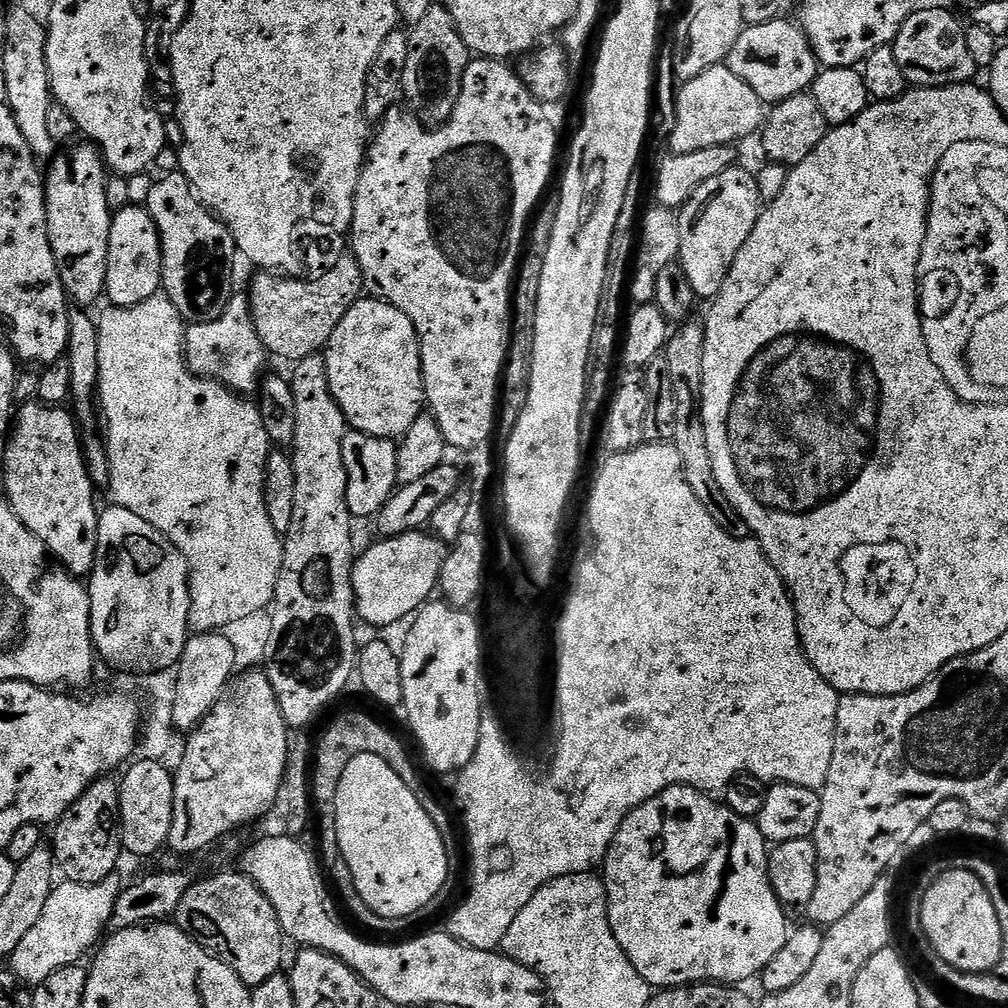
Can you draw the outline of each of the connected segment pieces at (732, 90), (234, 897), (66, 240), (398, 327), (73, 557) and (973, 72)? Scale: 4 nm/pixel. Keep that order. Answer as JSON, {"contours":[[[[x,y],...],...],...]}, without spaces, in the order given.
{"contours":[[[[727,63],[702,70],[698,78],[683,81],[676,96],[676,125],[672,128],[672,152],[690,153],[706,146],[735,145],[736,140],[755,137],[766,119],[764,101],[728,68]]],[[[239,870],[220,872],[217,876],[208,876],[205,880],[197,879],[186,890],[182,902],[174,917],[176,927],[187,932],[196,943],[207,948],[214,956],[219,956],[223,964],[228,964],[240,976],[240,981],[249,989],[257,988],[266,978],[277,975],[281,971],[280,963],[284,960],[284,944],[286,937],[278,914],[270,904],[270,898],[250,877]]],[[[83,143],[77,148],[68,146],[57,151],[47,165],[44,182],[50,246],[58,262],[64,291],[76,306],[89,306],[105,295],[110,226],[114,215],[106,202],[106,165],[91,143]]],[[[375,298],[356,300],[346,310],[346,318],[334,326],[322,355],[330,394],[348,419],[349,429],[395,441],[425,411],[420,343],[410,318],[393,304]]],[[[21,403],[4,448],[4,488],[14,514],[47,546],[49,553],[77,578],[89,575],[96,561],[96,492],[82,447],[82,432],[73,413],[64,406]]],[[[921,6],[898,30],[891,45],[902,74],[906,74],[909,85],[918,88],[941,88],[951,84],[967,84],[975,81],[978,69],[970,50],[966,47],[966,28],[952,12],[944,8]]]]}

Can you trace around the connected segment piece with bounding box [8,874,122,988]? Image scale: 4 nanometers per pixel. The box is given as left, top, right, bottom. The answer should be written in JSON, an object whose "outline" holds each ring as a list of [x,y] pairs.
{"outline":[[[113,874],[93,884],[73,880],[57,883],[43,907],[41,918],[9,956],[8,966],[15,976],[33,988],[44,982],[54,970],[83,961],[83,956],[101,943],[104,927],[107,929],[111,925],[116,899],[122,891],[118,877]]]}

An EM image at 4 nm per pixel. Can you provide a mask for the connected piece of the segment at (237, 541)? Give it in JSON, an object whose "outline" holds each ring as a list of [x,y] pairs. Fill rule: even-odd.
{"outline":[[[157,294],[146,298],[146,302],[138,302],[138,306],[129,308],[105,307],[105,312],[98,316],[98,408],[102,420],[108,423],[106,447],[108,449],[108,483],[107,491],[112,491],[111,503],[117,508],[125,508],[138,518],[150,522],[168,541],[178,549],[188,563],[188,589],[190,590],[190,618],[188,619],[193,633],[214,632],[222,630],[228,623],[237,622],[255,612],[263,612],[276,599],[276,587],[284,561],[284,542],[281,533],[277,532],[274,522],[270,522],[270,514],[266,514],[266,498],[264,497],[264,475],[270,451],[270,441],[266,434],[266,426],[262,426],[262,414],[251,399],[237,394],[224,387],[216,380],[206,380],[195,376],[188,369],[184,358],[184,333],[186,321],[174,306],[174,302],[166,294]]]}

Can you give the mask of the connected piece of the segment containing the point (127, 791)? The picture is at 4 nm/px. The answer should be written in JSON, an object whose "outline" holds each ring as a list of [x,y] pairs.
{"outline":[[[143,758],[137,764],[127,765],[128,773],[120,785],[120,842],[125,853],[132,856],[152,856],[165,851],[170,834],[170,822],[174,822],[173,773],[156,761]]]}

